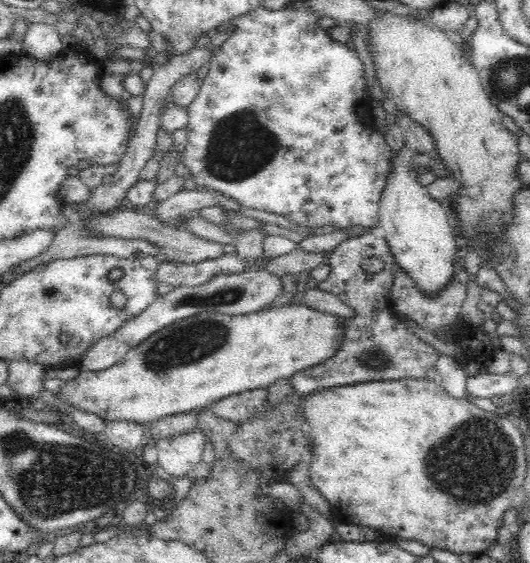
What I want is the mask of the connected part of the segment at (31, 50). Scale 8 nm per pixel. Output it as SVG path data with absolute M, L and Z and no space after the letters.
M39 22L31 23L21 43L21 54L37 61L49 62L64 51L60 39L54 26Z

